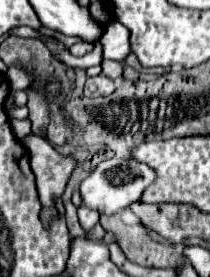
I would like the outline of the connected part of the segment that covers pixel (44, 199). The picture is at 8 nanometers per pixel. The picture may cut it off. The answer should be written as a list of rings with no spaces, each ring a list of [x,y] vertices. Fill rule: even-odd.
[[[34,135],[23,140],[30,154],[30,166],[37,178],[37,190],[41,200],[41,220],[43,226],[49,228],[53,218],[59,216],[55,208],[55,198],[59,198],[77,166],[77,160],[71,156],[63,156],[57,152],[47,140]]]

